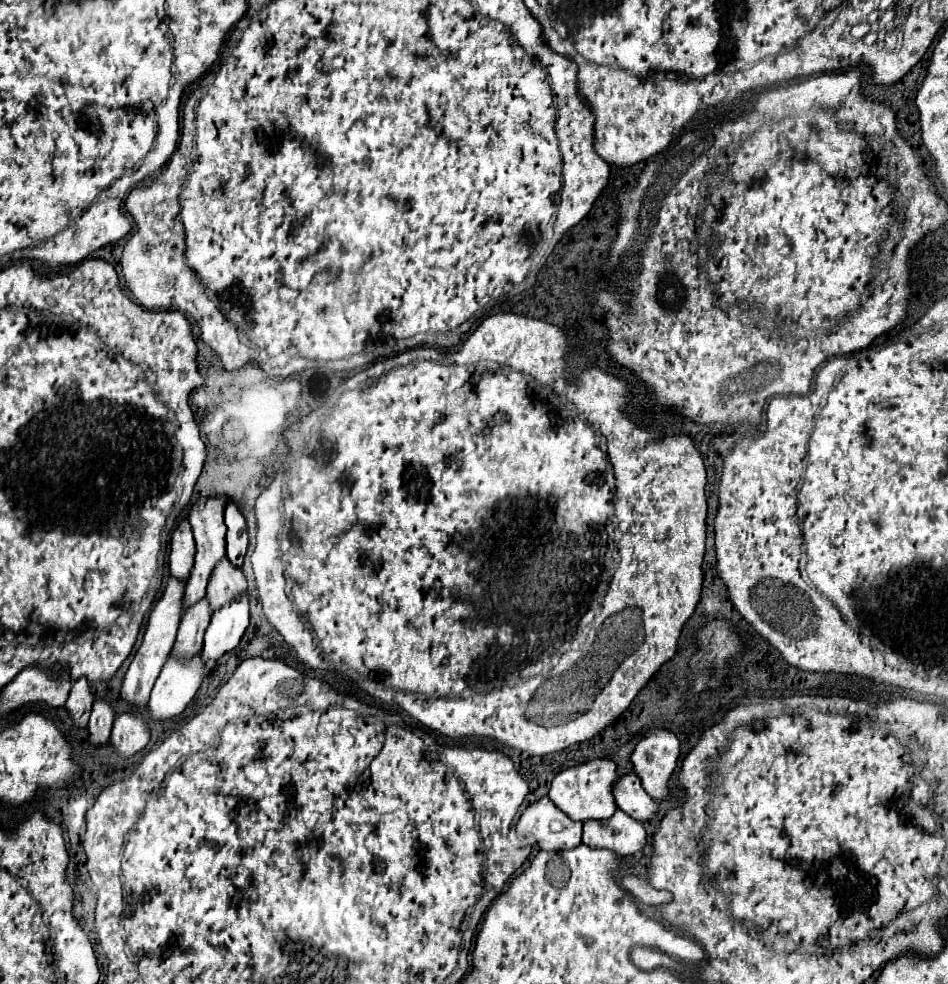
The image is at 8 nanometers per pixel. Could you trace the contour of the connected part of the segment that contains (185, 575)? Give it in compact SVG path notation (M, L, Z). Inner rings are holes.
M182 520L172 536L172 550L170 550L170 572L176 580L188 582L192 566L194 566L196 544L192 536L192 528L188 520Z

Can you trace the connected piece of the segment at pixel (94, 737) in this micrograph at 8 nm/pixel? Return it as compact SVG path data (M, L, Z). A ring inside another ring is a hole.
M96 700L88 722L88 742L92 746L104 746L110 740L112 724L114 724L112 706L104 700Z

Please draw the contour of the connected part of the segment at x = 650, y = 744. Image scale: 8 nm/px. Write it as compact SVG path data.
M650 730L632 754L634 772L644 790L662 802L670 796L670 778L680 758L680 742L670 730Z

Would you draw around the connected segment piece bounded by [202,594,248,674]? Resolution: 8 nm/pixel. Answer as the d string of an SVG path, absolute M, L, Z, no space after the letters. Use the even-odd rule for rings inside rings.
M242 594L228 606L222 606L218 612L212 614L212 622L204 636L204 648L202 648L202 662L204 662L204 674L208 674L218 660L234 650L240 644L240 638L244 636L248 628L248 594Z

